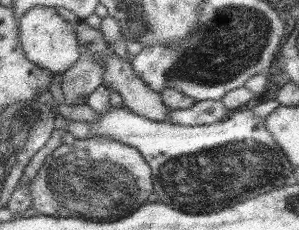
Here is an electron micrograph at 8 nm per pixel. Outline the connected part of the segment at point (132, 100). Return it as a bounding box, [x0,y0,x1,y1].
[103,53,170,122]

